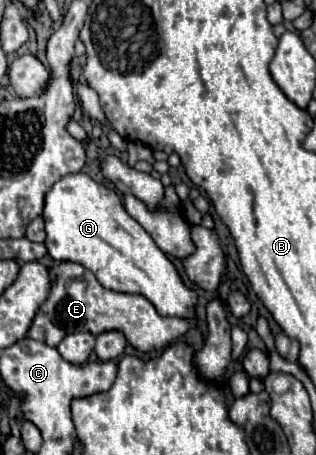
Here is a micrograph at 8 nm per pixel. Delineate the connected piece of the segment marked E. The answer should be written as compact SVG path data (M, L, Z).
M59 263L49 269L53 275L51 291L45 303L37 309L35 319L27 331L29 339L57 347L65 335L71 333L91 333L93 337L105 331L123 331L127 345L141 353L161 351L169 347L175 339L183 337L187 331L197 327L197 315L193 317L163 317L157 313L153 303L143 295L117 293L105 289L95 275L79 263Z

